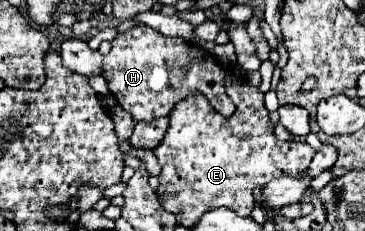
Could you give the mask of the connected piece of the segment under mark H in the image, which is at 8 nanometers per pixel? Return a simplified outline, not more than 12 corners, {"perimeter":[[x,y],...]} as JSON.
{"perimeter":[[144,23],[114,37],[102,77],[134,121],[202,93],[236,109],[212,53]]}

